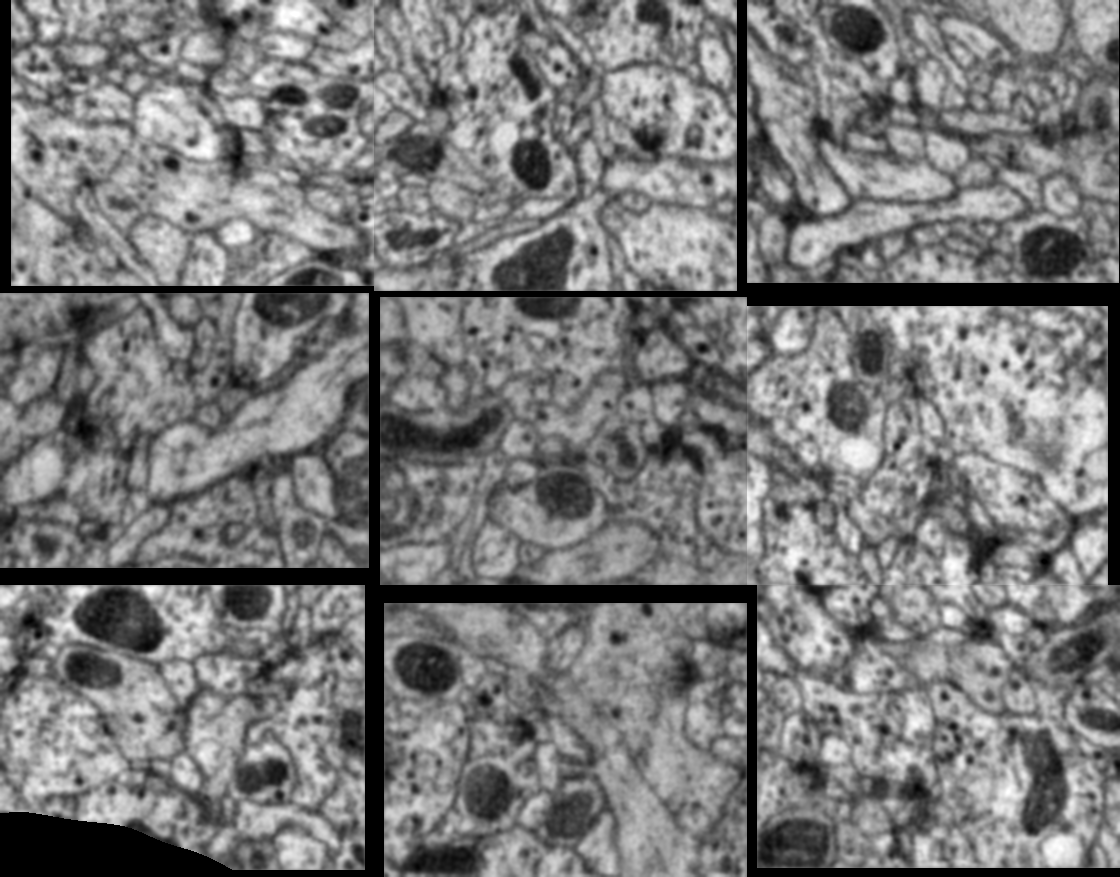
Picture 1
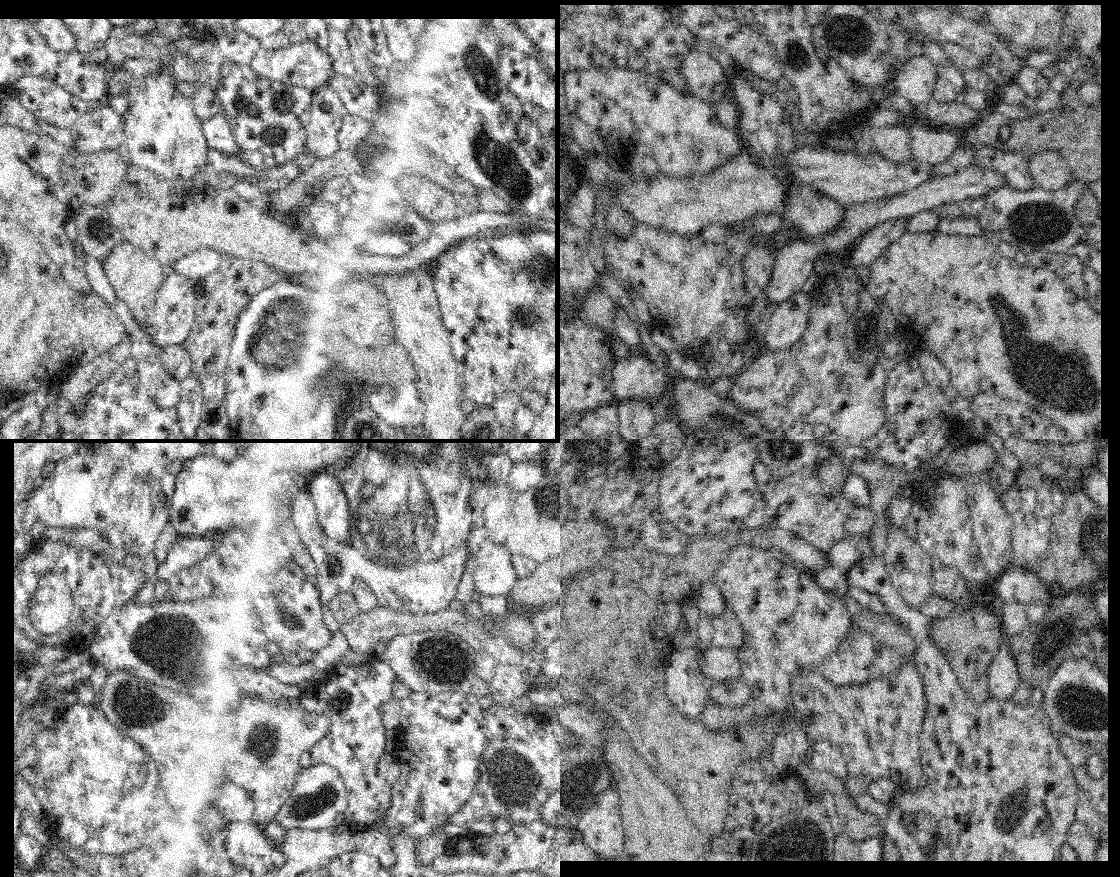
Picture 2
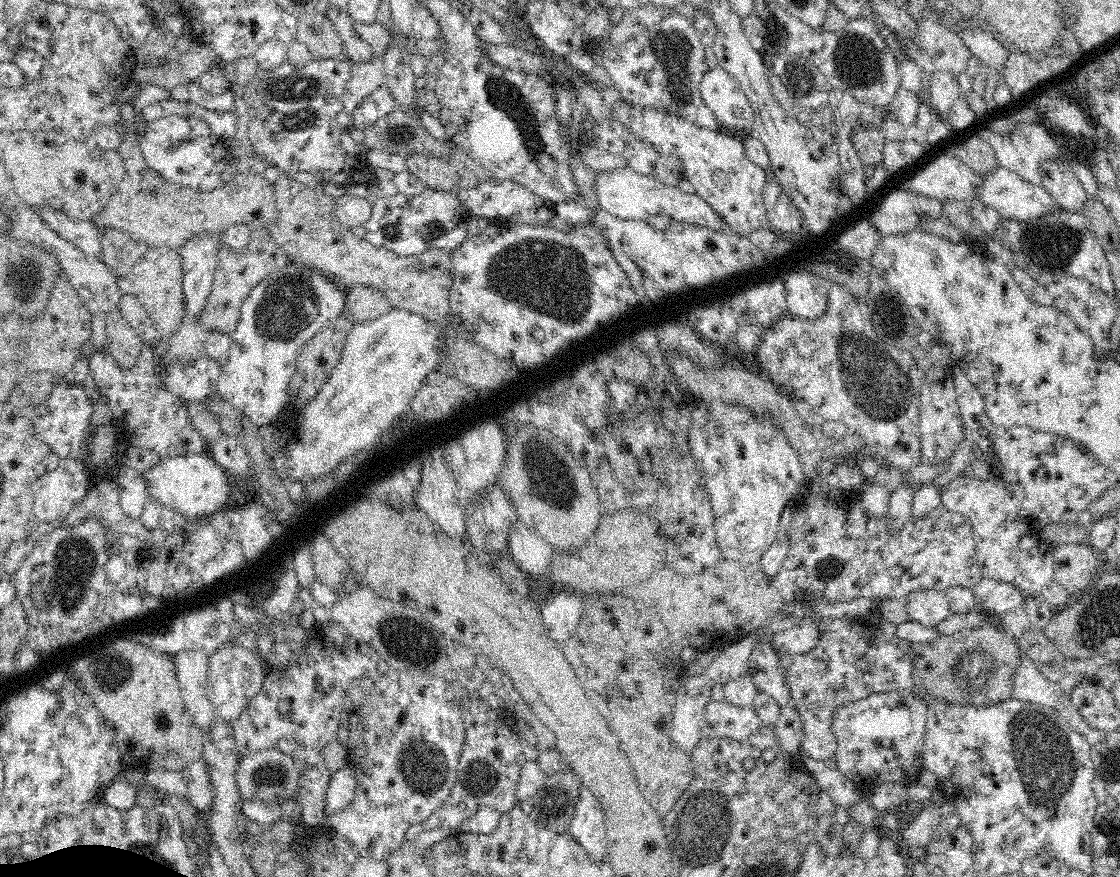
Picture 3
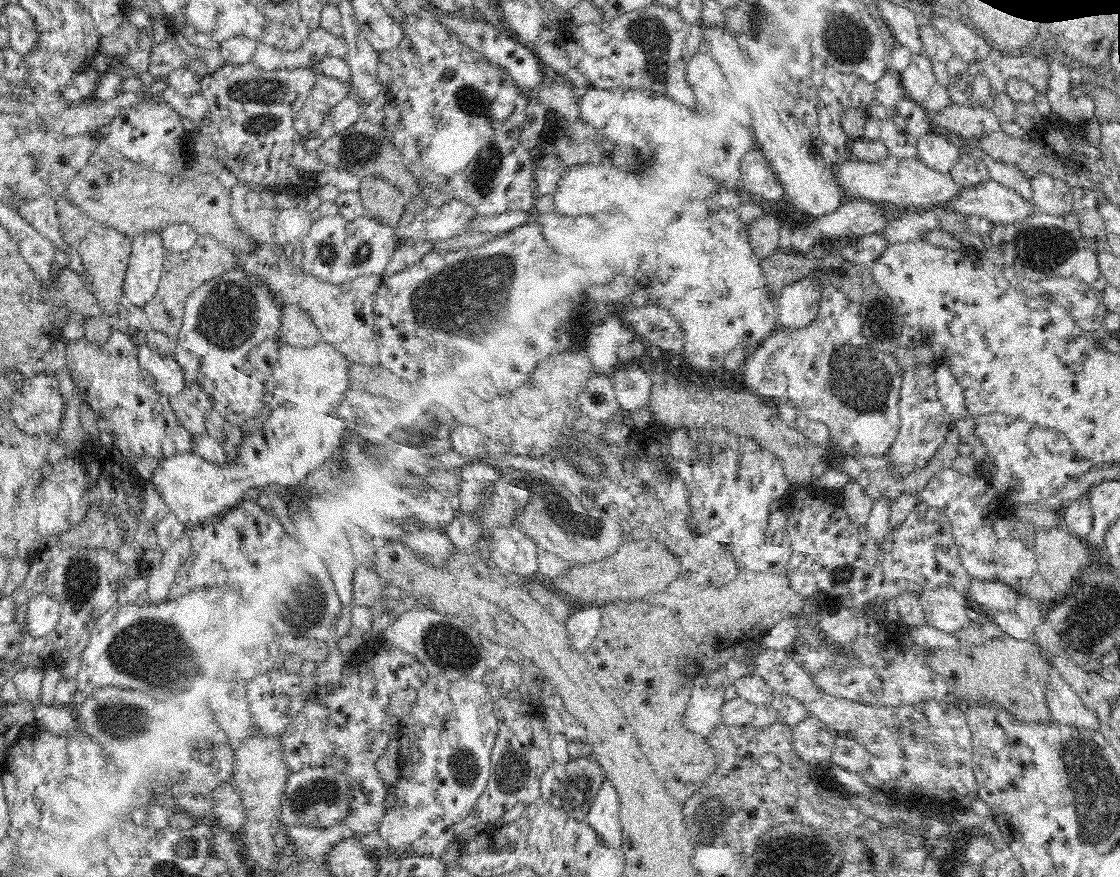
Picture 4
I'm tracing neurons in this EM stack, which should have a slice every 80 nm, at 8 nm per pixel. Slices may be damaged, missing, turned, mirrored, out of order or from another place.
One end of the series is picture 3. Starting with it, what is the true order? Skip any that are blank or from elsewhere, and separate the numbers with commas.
3, 4, 1, 2

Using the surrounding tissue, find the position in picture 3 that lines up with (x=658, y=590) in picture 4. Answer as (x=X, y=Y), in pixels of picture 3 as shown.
(x=633, y=582)

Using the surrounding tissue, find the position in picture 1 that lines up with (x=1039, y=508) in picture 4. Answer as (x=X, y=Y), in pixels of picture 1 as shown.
(x=1025, y=556)

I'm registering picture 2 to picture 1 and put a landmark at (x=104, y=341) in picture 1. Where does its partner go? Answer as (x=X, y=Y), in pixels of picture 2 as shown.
(x=94, y=388)

